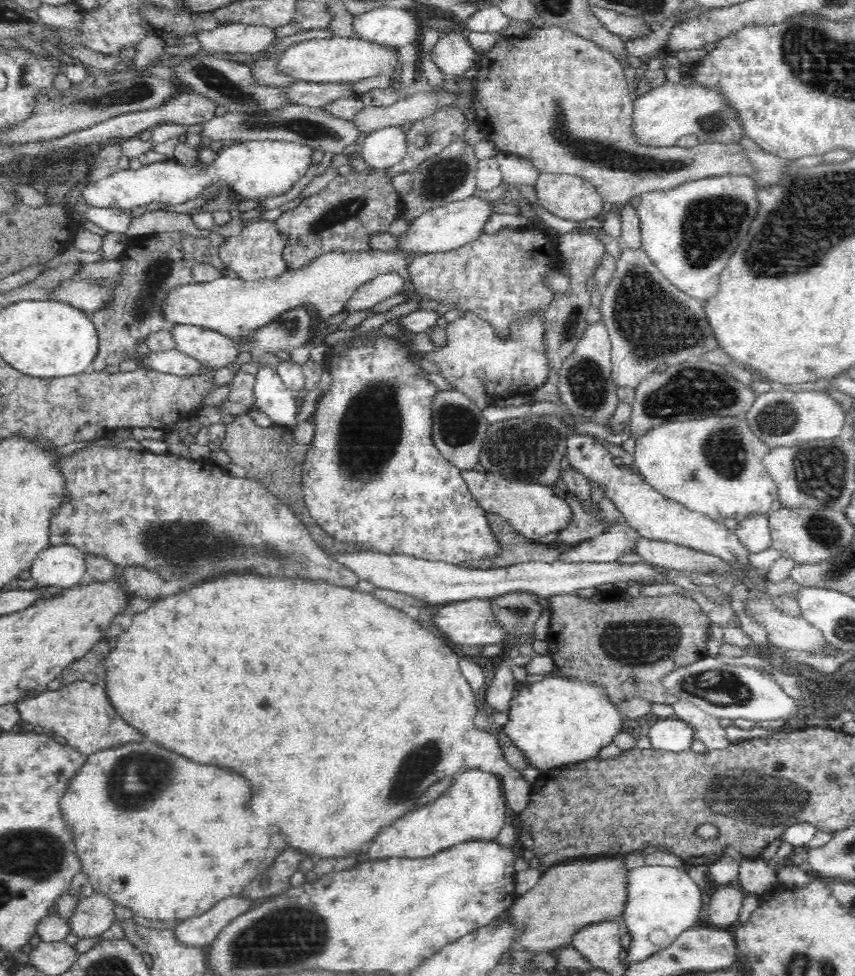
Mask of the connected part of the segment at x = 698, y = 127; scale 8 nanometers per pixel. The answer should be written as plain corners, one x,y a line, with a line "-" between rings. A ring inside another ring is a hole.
668,82
633,100
633,138
643,146
669,147
686,136
698,136
700,142
738,143
744,137
733,109
718,91
707,90
700,83

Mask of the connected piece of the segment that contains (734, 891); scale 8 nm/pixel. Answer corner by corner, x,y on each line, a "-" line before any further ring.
738,883
723,885
711,894
708,906
708,926
724,929
739,920
739,912
744,904
744,892

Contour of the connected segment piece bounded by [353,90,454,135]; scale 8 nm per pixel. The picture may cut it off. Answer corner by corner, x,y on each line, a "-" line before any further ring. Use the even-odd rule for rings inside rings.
417,93
410,98
400,99
390,106
365,106
356,117
353,124
360,134
374,132
387,126
407,126
418,119
431,115
444,105
452,104
454,96
449,93

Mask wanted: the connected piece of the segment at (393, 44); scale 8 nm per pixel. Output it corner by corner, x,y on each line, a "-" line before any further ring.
380,7
356,16
353,29
358,38
398,50
421,42
422,26
408,9

